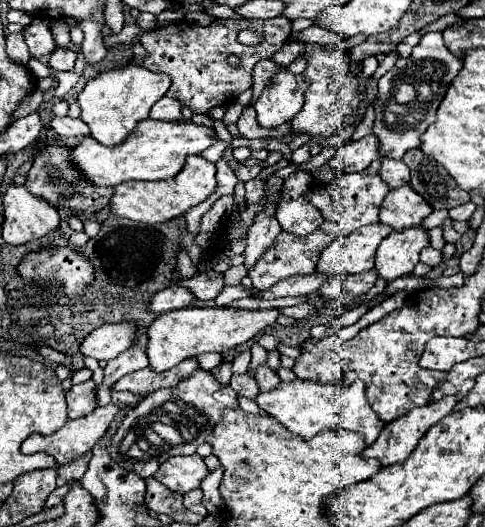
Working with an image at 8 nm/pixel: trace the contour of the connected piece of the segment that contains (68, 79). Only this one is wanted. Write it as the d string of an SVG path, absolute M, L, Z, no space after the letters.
M79 51L79 53L77 53L75 67L73 67L71 71L67 71L67 73L57 73L57 75L55 75L57 81L59 81L59 85L57 85L55 91L53 91L53 97L55 97L55 99L63 99L63 97L75 87L75 83L77 83L77 79L81 77L85 65L87 65L85 55L83 55L83 51Z

